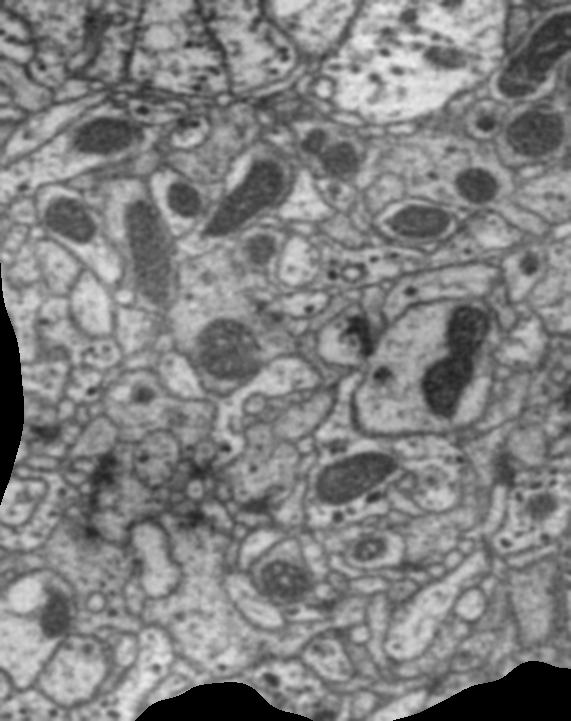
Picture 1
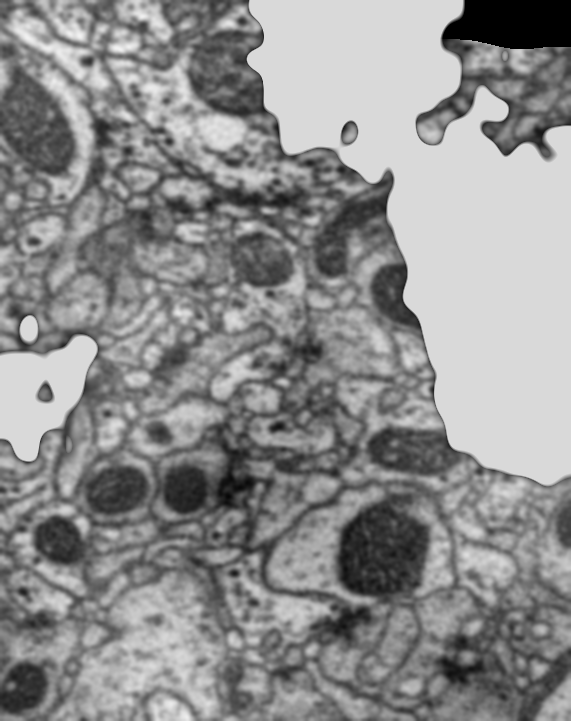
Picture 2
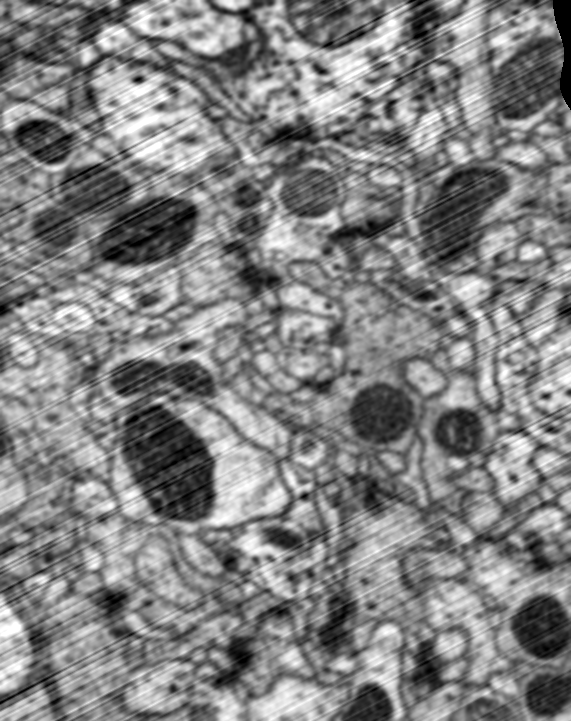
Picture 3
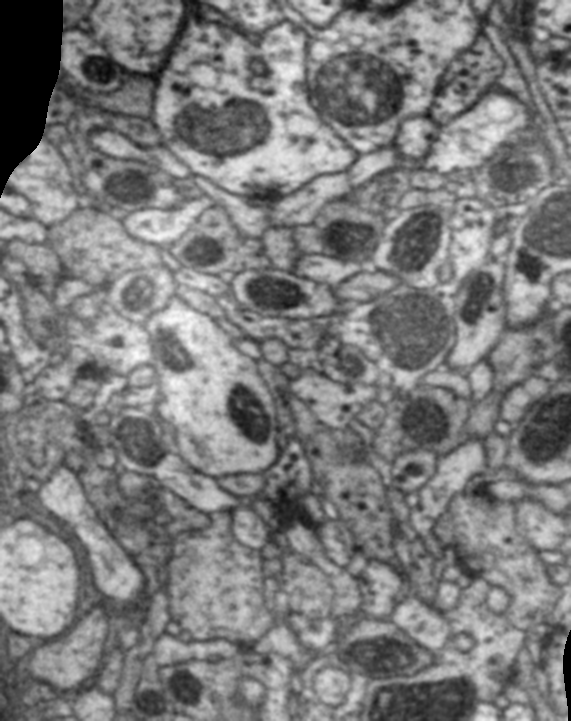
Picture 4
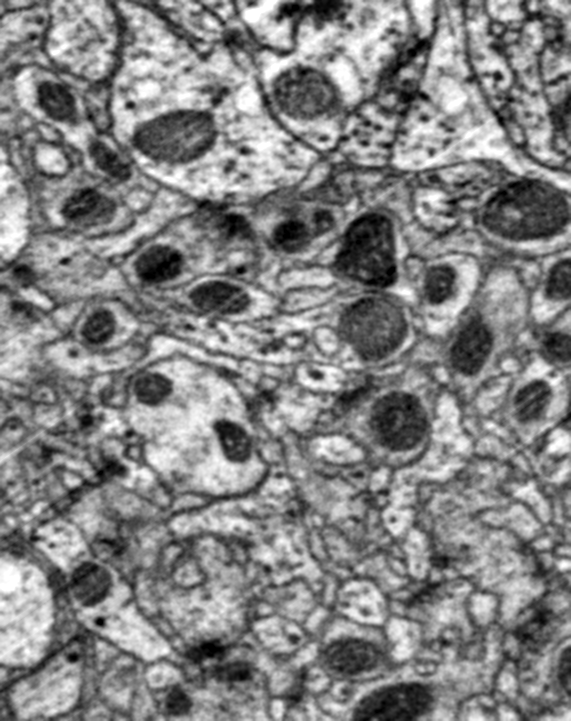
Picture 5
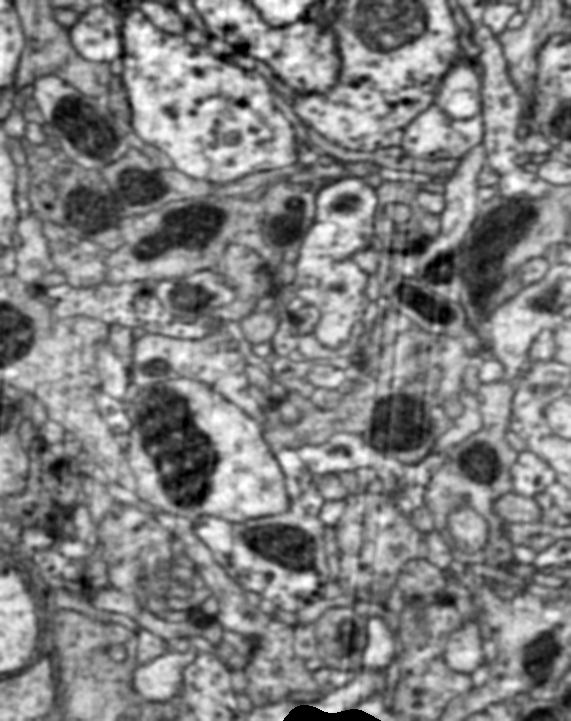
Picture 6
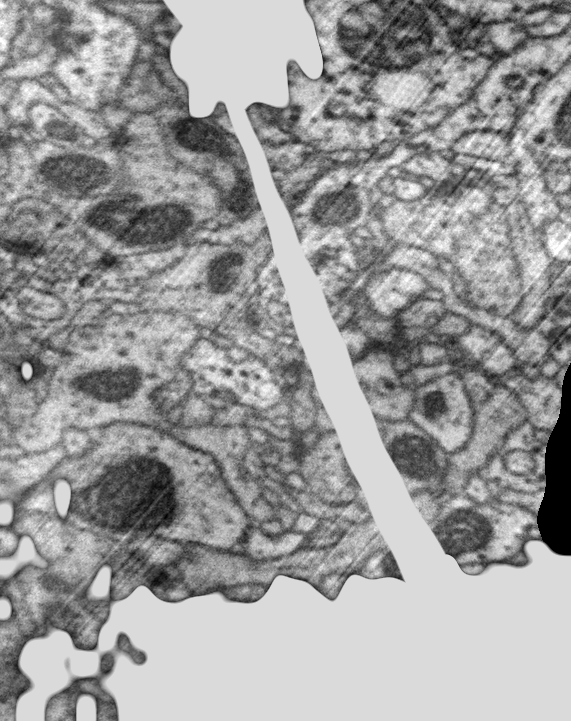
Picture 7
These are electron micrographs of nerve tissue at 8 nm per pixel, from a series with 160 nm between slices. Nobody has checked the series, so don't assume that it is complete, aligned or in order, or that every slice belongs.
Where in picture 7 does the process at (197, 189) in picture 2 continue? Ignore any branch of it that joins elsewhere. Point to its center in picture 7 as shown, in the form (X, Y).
(432, 164)

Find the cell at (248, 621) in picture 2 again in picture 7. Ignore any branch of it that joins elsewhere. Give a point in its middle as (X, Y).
(258, 545)

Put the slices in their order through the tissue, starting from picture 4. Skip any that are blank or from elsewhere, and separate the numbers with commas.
4, 5, 1, 6, 3, 2, 7

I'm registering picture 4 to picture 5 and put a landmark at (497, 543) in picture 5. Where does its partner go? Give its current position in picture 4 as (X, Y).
(515, 549)

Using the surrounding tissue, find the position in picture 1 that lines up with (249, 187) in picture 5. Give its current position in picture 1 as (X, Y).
(376, 113)

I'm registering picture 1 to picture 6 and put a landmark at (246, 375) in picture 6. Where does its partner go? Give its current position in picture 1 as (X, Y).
(381, 301)

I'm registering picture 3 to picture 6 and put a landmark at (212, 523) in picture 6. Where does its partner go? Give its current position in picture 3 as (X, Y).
(205, 525)

